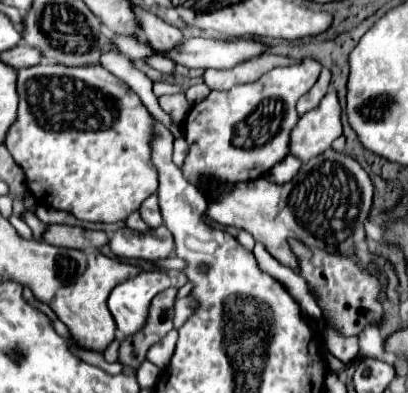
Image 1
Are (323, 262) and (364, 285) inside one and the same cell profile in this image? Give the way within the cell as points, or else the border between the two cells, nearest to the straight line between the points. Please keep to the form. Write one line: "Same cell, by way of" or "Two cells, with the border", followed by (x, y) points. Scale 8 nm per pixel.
Same cell, by way of (347, 264)

